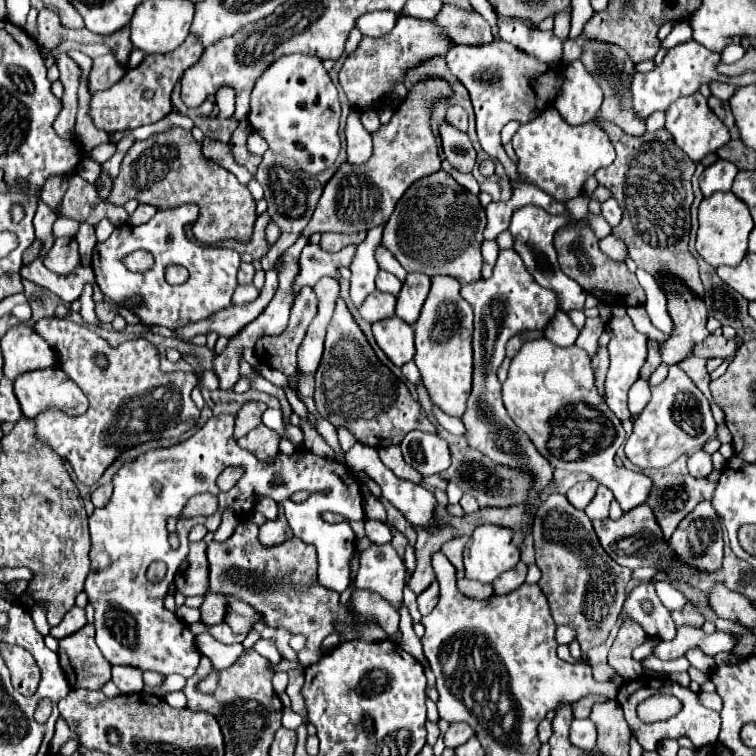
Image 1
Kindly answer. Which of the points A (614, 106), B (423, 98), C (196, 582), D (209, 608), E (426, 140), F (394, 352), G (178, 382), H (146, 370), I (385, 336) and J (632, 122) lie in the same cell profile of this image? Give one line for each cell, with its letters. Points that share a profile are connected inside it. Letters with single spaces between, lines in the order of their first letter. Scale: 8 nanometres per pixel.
A J
B E
C
D
F I
G H

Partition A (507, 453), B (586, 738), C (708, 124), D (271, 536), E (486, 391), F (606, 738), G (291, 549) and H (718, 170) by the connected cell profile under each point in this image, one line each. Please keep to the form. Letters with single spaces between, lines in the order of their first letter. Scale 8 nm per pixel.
A E
B
C
D
F
G
H

